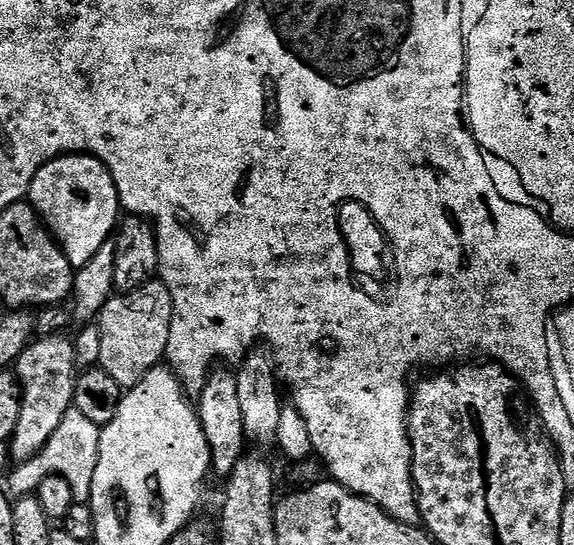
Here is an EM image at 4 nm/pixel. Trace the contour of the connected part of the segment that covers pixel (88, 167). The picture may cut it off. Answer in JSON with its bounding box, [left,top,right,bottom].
[26,154,122,270]

